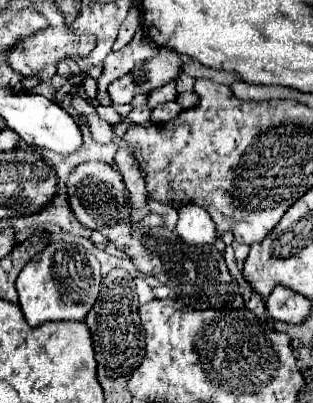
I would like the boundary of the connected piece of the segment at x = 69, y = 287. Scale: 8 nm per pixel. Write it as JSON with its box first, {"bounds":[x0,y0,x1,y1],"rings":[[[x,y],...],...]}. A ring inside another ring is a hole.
{"bounds":[16,242,100,326],"rings":[[[54,242],[22,268],[16,290],[20,308],[30,326],[48,320],[84,320],[100,292],[100,264],[88,250],[74,242]]]}

